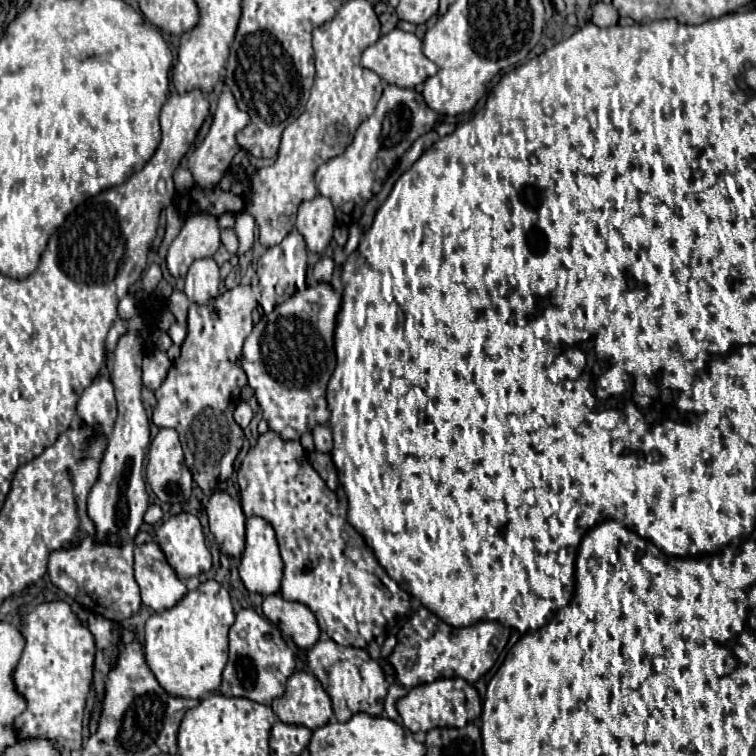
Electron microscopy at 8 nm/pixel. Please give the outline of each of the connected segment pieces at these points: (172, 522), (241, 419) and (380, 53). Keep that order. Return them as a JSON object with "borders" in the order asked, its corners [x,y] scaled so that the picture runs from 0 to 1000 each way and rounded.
{"borders":[[[[237,679],[216,689],[205,713],[218,731],[224,747],[239,766],[263,761],[279,753],[279,731],[271,721],[266,692],[253,679]]],[[[319,530],[319,533],[313,536],[313,541],[311,541],[311,557],[324,567],[324,565],[332,560],[332,552],[335,552],[332,538],[329,538],[324,530]]],[[[520,38],[517,44],[507,46],[499,57],[488,60],[480,67],[478,75],[478,86],[496,94],[507,107],[512,107],[515,112],[525,112],[525,115],[549,115],[554,110],[560,110],[565,102],[578,97],[578,86],[570,83],[557,65],[557,54],[546,46],[546,44],[536,44],[530,38]]]]}

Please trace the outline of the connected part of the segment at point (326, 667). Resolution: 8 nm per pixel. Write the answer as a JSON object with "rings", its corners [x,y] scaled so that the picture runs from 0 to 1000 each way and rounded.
{"rings":[[[422,845],[406,861],[406,880],[438,922],[440,943],[451,956],[456,956],[470,943],[488,943],[496,948],[507,946],[507,925],[512,919],[515,903],[509,898],[507,882],[493,874],[483,858],[454,856],[438,845]]]}

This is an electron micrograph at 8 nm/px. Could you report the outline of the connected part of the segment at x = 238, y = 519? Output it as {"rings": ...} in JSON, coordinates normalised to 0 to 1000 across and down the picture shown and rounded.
{"rings":[[[295,649],[282,652],[276,665],[274,665],[274,681],[276,681],[279,705],[284,708],[292,731],[300,737],[311,737],[311,739],[319,737],[319,731],[324,726],[324,681],[321,681],[316,663],[306,660],[303,652],[295,652]]]}

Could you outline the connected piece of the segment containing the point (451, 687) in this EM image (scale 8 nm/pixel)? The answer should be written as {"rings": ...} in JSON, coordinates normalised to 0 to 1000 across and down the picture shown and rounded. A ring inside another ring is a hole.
{"rings":[[[583,897],[573,903],[546,909],[525,930],[530,956],[544,970],[567,967],[575,962],[612,963],[626,956],[638,942],[638,930],[630,910],[610,897]]]}

